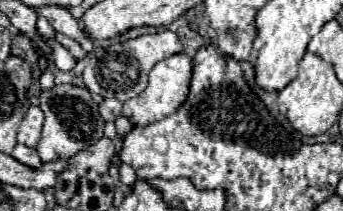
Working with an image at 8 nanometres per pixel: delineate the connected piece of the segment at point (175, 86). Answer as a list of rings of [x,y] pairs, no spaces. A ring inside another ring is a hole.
[[[176,53],[164,61],[160,61],[158,65],[154,65],[154,69],[150,71],[150,81],[148,87],[134,99],[128,99],[122,107],[122,115],[126,119],[130,119],[130,123],[134,127],[144,127],[150,125],[154,121],[160,121],[168,115],[172,115],[188,97],[188,89],[190,89],[190,79],[192,79],[192,61],[188,55],[184,53]]]

